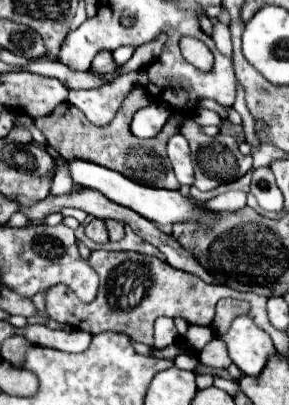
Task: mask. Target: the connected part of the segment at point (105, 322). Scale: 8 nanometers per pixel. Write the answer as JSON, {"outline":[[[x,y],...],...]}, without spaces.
{"outline":[[[90,252],[86,262],[94,266],[100,276],[98,296],[86,304],[68,286],[56,285],[46,296],[46,314],[62,324],[70,324],[72,328],[90,334],[116,330],[126,332],[136,342],[152,346],[152,326],[158,316],[184,318],[188,324],[210,326],[214,320],[214,306],[222,298],[246,300],[252,306],[252,316],[266,316],[266,300],[262,296],[250,292],[236,292],[218,284],[208,284],[198,276],[176,270],[170,264],[152,256],[144,256],[138,252]]]}

